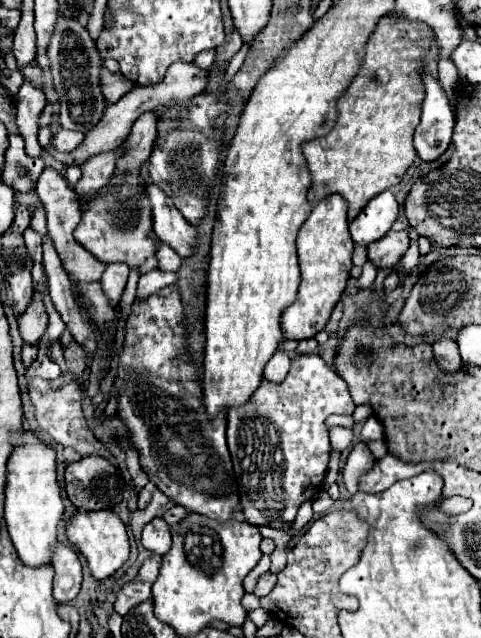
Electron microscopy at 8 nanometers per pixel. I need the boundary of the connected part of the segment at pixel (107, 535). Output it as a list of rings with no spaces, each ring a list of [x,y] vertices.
[[[92,511],[76,513],[66,525],[66,537],[76,549],[86,557],[94,579],[108,579],[114,575],[130,557],[130,545],[126,535],[126,525],[112,511]]]

